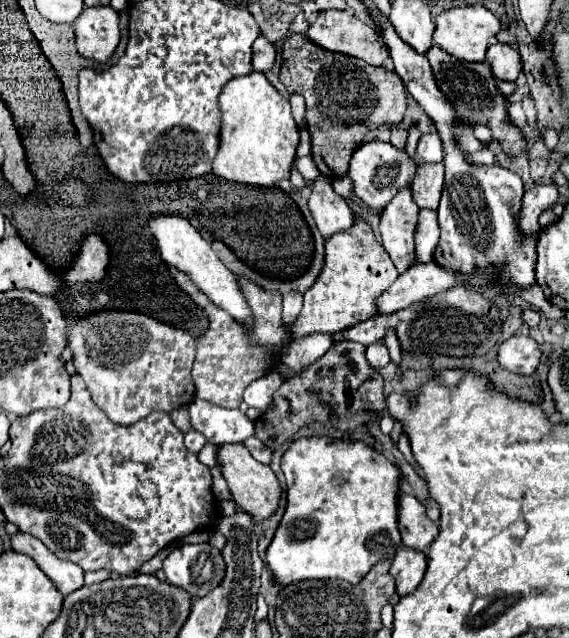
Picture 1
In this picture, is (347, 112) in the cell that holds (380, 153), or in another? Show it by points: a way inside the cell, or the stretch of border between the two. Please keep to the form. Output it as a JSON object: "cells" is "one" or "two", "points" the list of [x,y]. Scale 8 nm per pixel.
{"cells":"two","points":[[347,175],[349,164],[351,158],[353,157],[353,152],[355,152],[355,150],[363,143]]}

